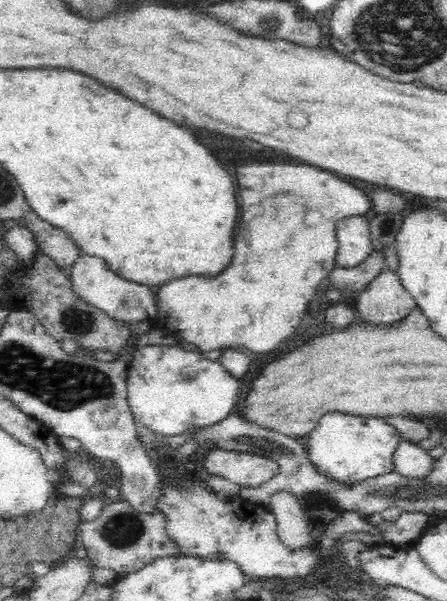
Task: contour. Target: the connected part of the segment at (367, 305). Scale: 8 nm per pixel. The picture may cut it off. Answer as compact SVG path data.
M388 266L373 278L356 300L359 321L370 322L373 326L391 326L403 320L416 306L398 273Z

